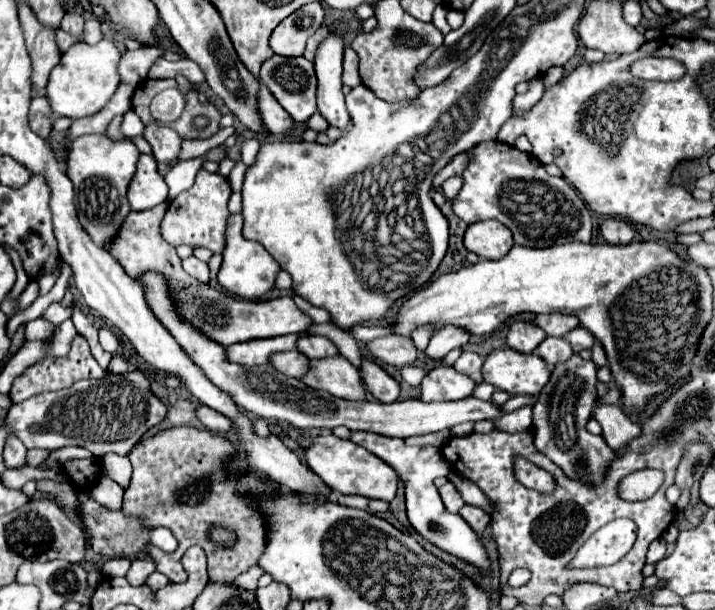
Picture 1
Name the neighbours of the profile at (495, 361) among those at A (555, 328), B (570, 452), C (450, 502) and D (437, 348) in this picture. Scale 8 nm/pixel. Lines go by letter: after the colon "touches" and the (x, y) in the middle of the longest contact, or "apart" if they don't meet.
A: apart
B: touches (547, 382)
C: apart
D: apart

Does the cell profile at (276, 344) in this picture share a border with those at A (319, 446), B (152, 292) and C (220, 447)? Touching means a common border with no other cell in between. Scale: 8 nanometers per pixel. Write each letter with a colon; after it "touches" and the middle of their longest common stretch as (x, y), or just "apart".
A: apart
B: touches (242, 364)
C: apart

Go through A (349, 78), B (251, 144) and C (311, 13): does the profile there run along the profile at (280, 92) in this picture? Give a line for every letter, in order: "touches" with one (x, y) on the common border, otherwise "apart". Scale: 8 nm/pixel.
A: apart
B: apart
C: touches (287, 56)

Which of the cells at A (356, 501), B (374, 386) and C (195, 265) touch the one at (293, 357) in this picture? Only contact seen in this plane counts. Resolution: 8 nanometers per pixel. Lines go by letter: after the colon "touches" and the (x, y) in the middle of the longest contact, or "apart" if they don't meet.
A: apart
B: apart
C: apart

